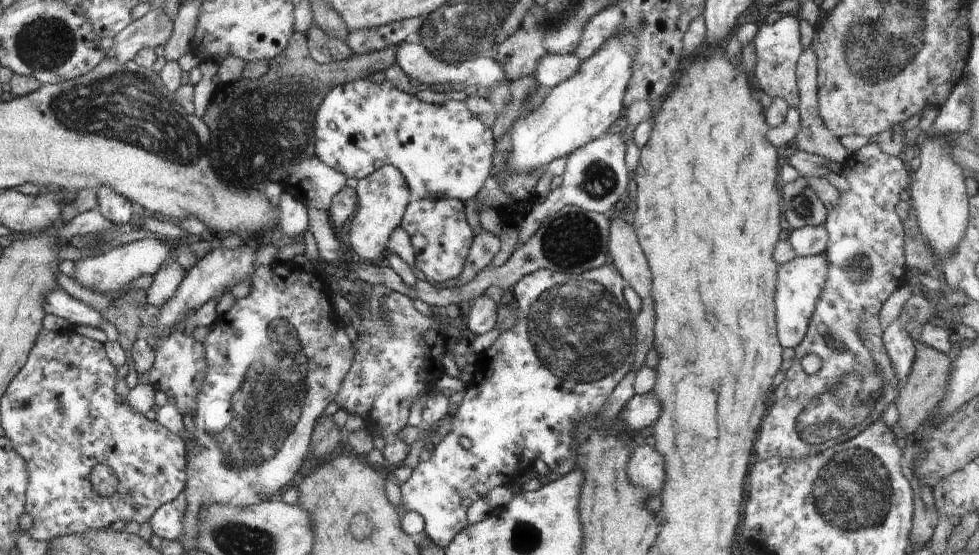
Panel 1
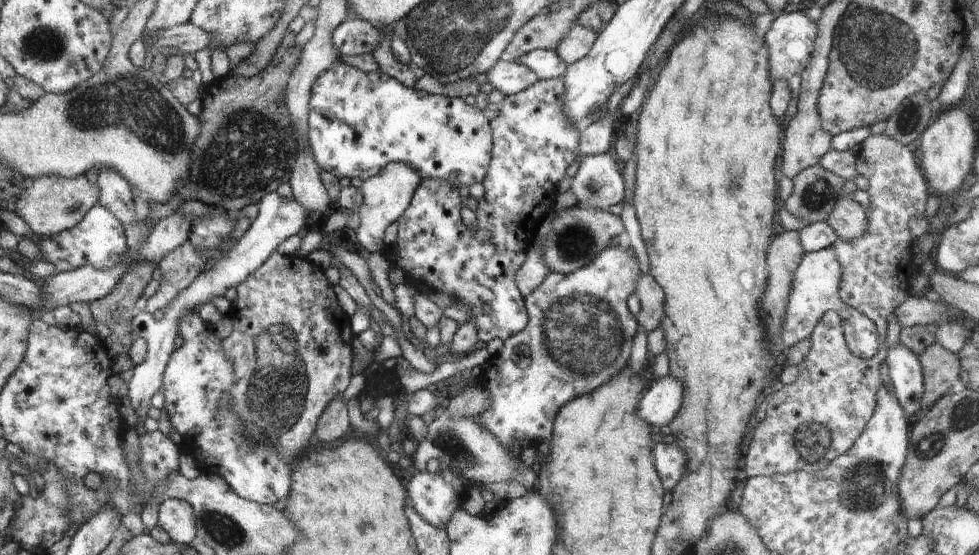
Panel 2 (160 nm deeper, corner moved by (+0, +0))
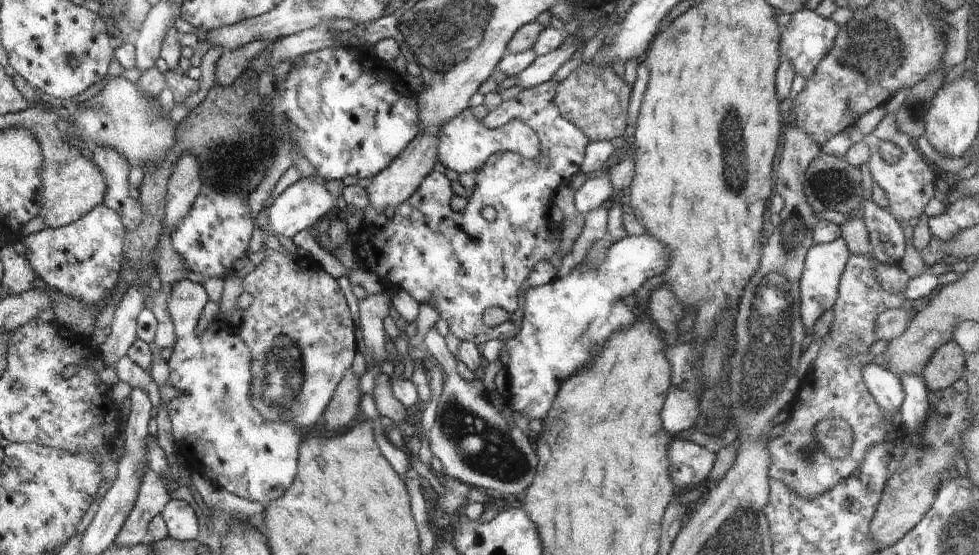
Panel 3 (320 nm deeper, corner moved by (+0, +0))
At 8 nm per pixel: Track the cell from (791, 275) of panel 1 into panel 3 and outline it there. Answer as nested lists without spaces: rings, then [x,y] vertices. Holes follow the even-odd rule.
[[[841,237],[828,244],[815,244],[807,251],[799,283],[801,292],[799,315],[802,326],[807,331],[811,332],[815,322],[835,306],[840,278],[844,273],[850,254],[846,242]]]

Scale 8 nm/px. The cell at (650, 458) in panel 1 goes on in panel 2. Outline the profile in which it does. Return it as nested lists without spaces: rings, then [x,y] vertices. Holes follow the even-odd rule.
[[[656,444],[654,460],[656,460],[656,470],[660,474],[660,480],[664,482],[664,488],[672,490],[678,484],[678,480],[686,476],[686,454],[678,446]]]

